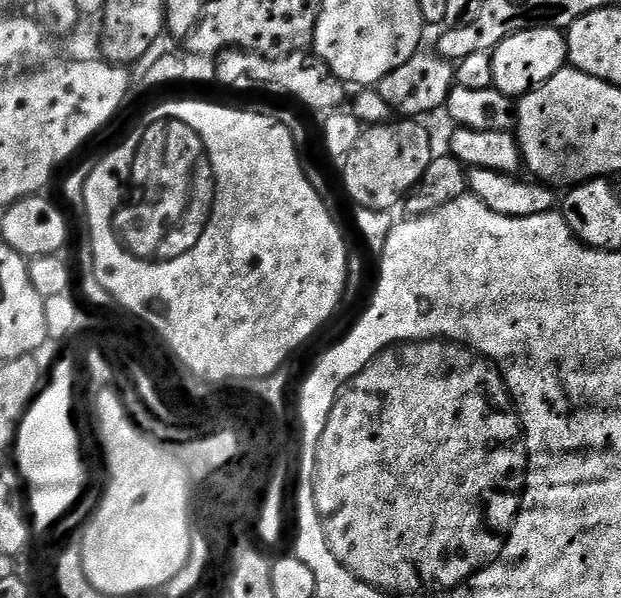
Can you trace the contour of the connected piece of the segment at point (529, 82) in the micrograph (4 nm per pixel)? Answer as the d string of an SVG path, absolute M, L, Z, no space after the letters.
M525 29L503 39L490 54L494 65L492 86L504 95L519 97L528 95L562 70L568 63L568 40L565 32L558 29Z

